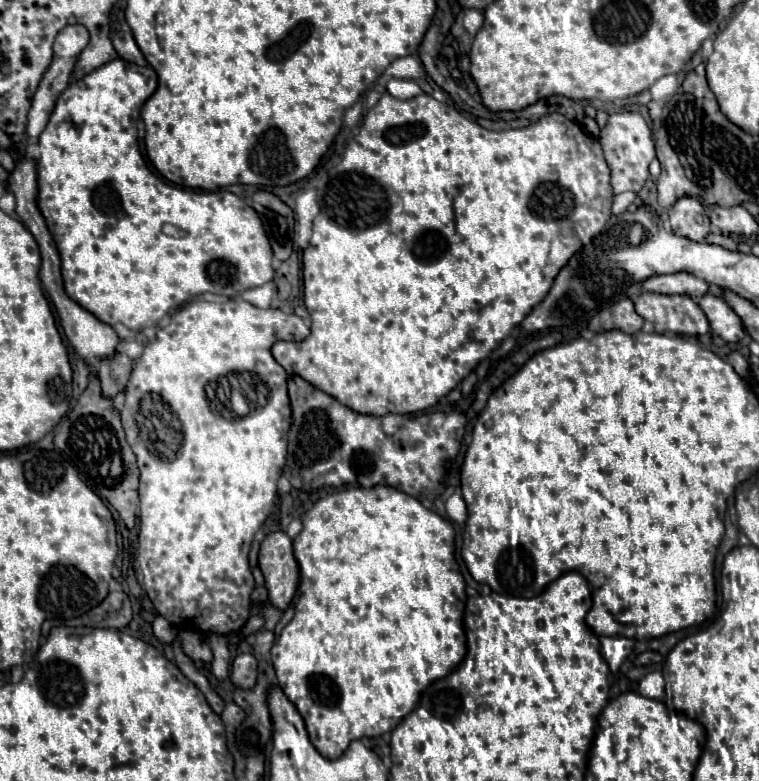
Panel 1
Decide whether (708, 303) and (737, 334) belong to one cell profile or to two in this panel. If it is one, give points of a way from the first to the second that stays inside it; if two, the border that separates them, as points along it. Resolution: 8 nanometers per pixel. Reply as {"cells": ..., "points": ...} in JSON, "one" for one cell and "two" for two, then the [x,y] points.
{"cells":"one","points":[[737,327]]}

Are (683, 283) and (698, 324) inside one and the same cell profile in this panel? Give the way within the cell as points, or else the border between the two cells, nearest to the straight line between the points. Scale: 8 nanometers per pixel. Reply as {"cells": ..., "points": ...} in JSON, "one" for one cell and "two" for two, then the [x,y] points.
{"cells":"two","points":[[640,290],[646,292],[653,292],[656,294],[690,296],[692,300],[697,301]]}

